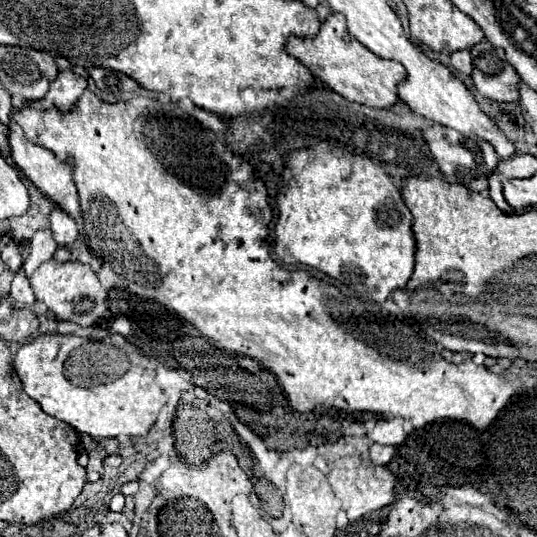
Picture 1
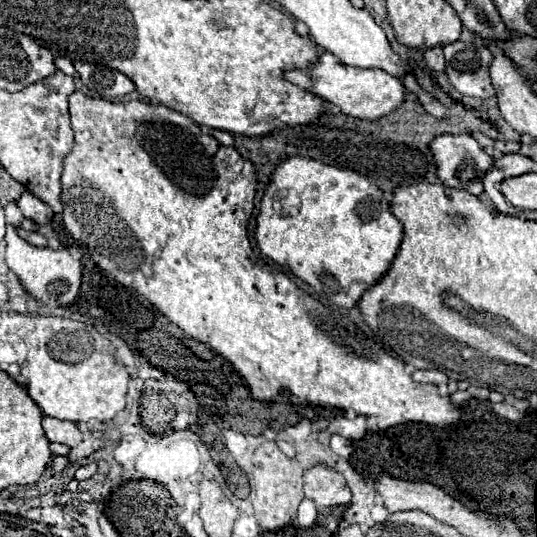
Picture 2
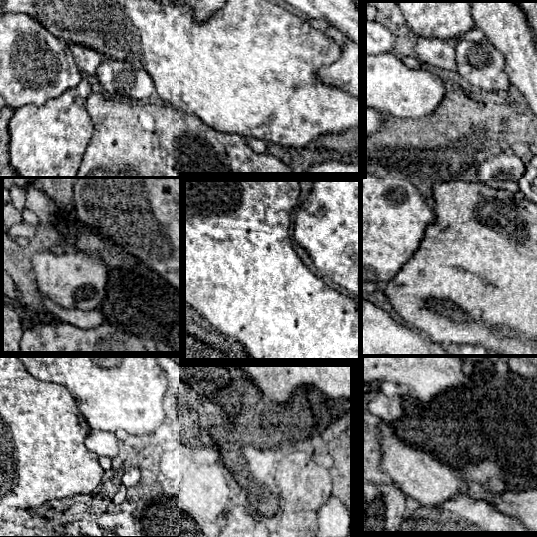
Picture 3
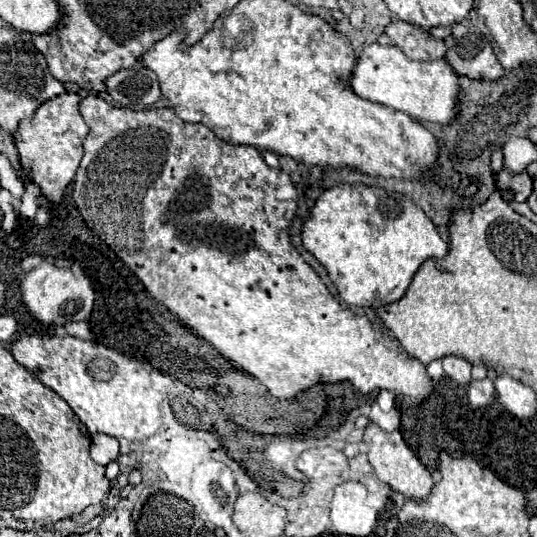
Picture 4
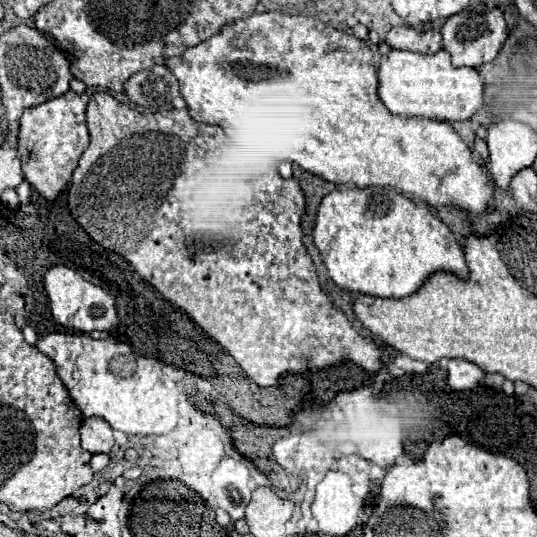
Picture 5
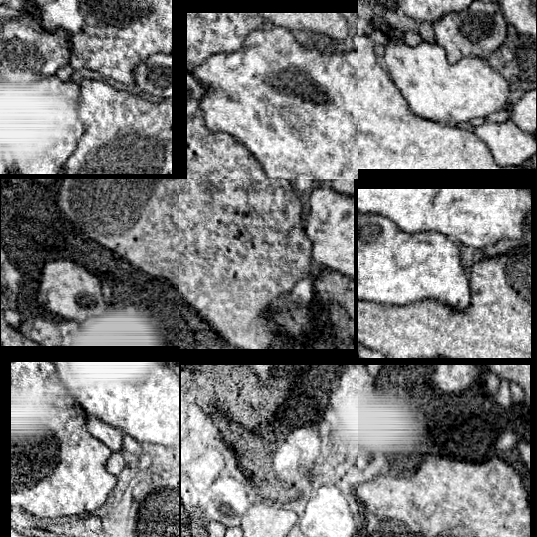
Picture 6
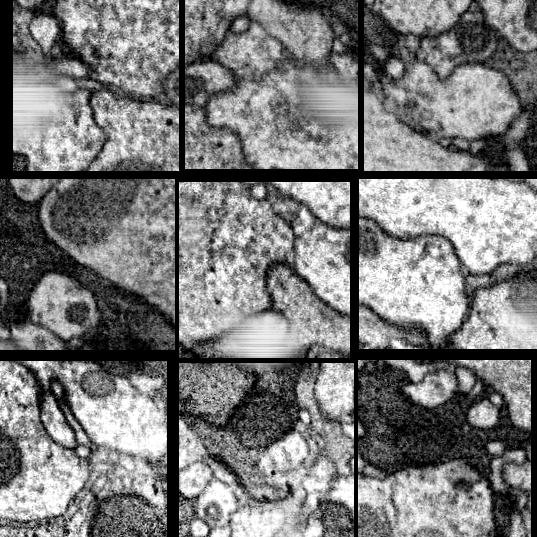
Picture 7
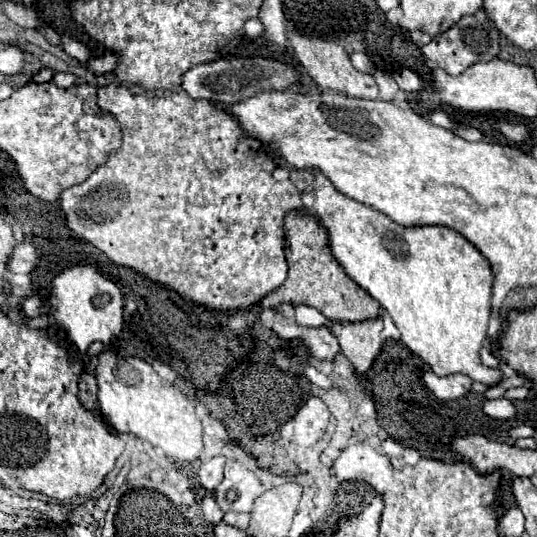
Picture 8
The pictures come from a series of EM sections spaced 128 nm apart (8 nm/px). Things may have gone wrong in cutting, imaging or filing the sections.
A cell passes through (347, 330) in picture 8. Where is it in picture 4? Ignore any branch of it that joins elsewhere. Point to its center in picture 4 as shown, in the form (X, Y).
(393, 463)

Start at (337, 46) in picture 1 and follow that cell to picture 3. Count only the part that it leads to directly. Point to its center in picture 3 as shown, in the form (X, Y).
(383, 83)

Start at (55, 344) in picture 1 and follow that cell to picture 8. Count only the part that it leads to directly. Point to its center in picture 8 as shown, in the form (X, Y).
(147, 409)

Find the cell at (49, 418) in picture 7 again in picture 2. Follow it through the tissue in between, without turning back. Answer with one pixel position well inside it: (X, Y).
(58, 431)

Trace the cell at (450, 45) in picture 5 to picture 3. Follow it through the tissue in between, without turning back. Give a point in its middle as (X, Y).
(480, 64)

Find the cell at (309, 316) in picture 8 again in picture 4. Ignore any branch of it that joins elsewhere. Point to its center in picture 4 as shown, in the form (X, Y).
(377, 246)

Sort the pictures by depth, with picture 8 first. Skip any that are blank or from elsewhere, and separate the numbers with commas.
8, 7, 6, 5, 4, 3, 2, 1

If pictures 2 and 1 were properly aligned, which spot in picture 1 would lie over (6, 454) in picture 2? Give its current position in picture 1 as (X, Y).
(48, 476)

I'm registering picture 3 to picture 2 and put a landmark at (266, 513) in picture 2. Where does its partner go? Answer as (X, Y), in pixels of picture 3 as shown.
(291, 530)

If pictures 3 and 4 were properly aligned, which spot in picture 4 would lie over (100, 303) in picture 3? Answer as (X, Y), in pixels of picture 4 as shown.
(83, 316)

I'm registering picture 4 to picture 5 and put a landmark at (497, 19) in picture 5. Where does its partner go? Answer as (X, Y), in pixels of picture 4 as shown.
(497, 31)

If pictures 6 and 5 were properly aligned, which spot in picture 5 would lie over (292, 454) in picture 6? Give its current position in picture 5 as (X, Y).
(295, 440)

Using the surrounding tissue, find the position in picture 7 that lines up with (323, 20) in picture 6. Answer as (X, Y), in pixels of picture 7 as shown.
(302, 16)

